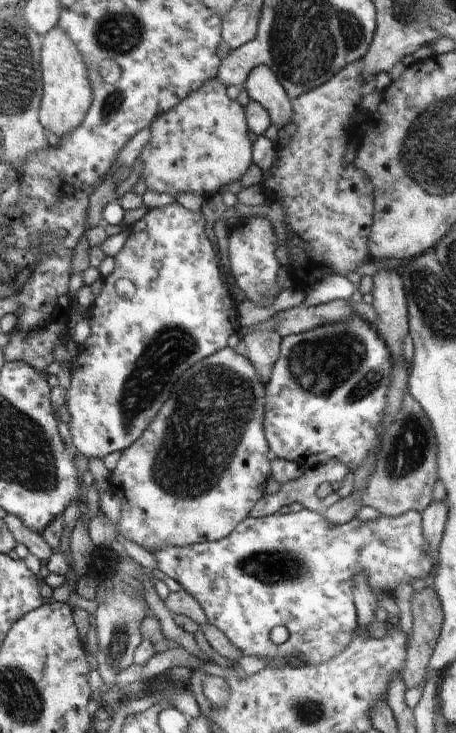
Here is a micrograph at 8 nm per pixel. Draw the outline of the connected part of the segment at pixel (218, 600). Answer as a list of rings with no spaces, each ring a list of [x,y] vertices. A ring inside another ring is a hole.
[[[284,509],[278,513],[274,513],[263,517],[246,517],[226,538],[219,541],[203,542],[193,544],[190,546],[173,546],[166,547],[162,550],[152,553],[158,560],[159,570],[174,578],[176,582],[180,583],[180,586],[192,595],[192,598],[196,599],[196,602],[202,607],[207,618],[208,623],[212,626],[216,626],[218,630],[222,630],[226,635],[226,638],[234,645],[243,656],[256,656],[256,658],[266,658],[267,666],[272,669],[281,669],[286,666],[293,667],[291,665],[292,658],[300,656],[301,660],[306,665],[319,665],[320,663],[333,660],[336,658],[356,636],[357,626],[357,610],[353,603],[353,590],[355,589],[355,577],[362,574],[366,577],[367,585],[372,589],[372,592],[377,596],[382,594],[391,596],[391,591],[395,586],[398,586],[400,582],[409,584],[411,580],[424,579],[428,575],[432,575],[436,568],[436,555],[430,555],[429,544],[425,539],[423,533],[423,516],[421,512],[415,509],[406,511],[399,516],[385,517],[380,516],[374,521],[361,521],[358,517],[354,517],[352,520],[342,524],[333,523],[328,517],[318,513],[316,511],[310,511],[309,509],[301,509],[298,512],[293,512],[288,509]],[[274,626],[284,626],[289,632],[289,638],[282,644],[275,644],[270,639],[270,630]]]

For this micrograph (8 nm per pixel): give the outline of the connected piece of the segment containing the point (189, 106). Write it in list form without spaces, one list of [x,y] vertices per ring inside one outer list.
[[[218,80],[206,82],[196,93],[181,101],[174,109],[158,118],[151,126],[152,137],[138,157],[138,162],[144,163],[140,178],[143,178],[148,191],[168,193],[178,196],[180,193],[192,193],[200,196],[214,195],[222,187],[240,181],[250,166],[253,144],[250,142],[245,118],[245,110],[237,100],[227,95],[227,88]]]

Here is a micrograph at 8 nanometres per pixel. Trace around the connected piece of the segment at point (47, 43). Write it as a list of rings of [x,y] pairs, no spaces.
[[[55,27],[41,39],[41,74],[43,96],[39,122],[46,131],[60,138],[81,125],[93,100],[87,67],[79,48],[61,27]]]

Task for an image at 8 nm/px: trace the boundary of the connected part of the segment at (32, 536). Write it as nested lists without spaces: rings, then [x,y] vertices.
[[[10,512],[3,519],[16,542],[22,542],[24,546],[27,546],[29,552],[38,556],[40,560],[50,558],[53,554],[51,546],[44,540],[41,532],[27,527],[18,515],[13,515]]]

